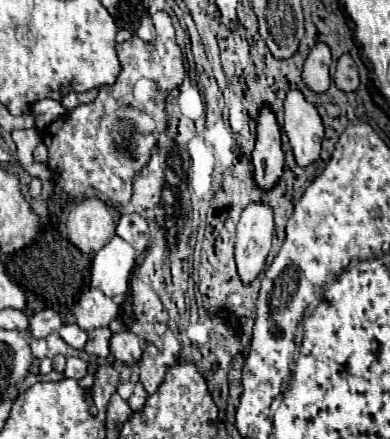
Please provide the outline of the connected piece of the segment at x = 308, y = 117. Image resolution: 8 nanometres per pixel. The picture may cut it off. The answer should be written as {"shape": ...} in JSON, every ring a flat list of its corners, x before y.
{"shape":[[289,91,285,97,285,133,289,137,295,161,307,167,319,159,323,141,323,123,317,109,303,99,299,91]]}

